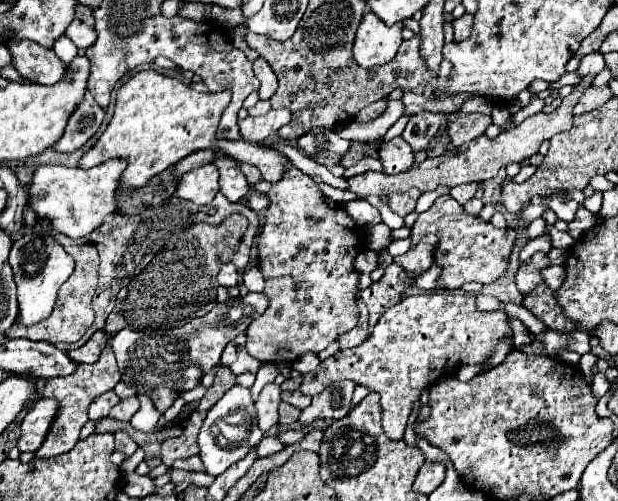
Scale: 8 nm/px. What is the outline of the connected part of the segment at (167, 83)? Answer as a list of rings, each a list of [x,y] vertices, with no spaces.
[[[152,69],[140,71],[118,89],[114,117],[108,123],[106,131],[92,145],[92,149],[82,155],[80,167],[90,169],[92,165],[98,165],[106,159],[124,159],[128,167],[120,177],[120,187],[138,189],[146,185],[146,181],[154,175],[162,173],[164,169],[172,167],[182,157],[198,149],[220,149],[224,153],[230,153],[240,163],[256,165],[266,181],[278,183],[284,177],[286,169],[292,165],[292,161],[280,151],[246,141],[224,141],[216,137],[220,117],[228,103],[230,91],[198,93],[176,77],[166,77]]]

